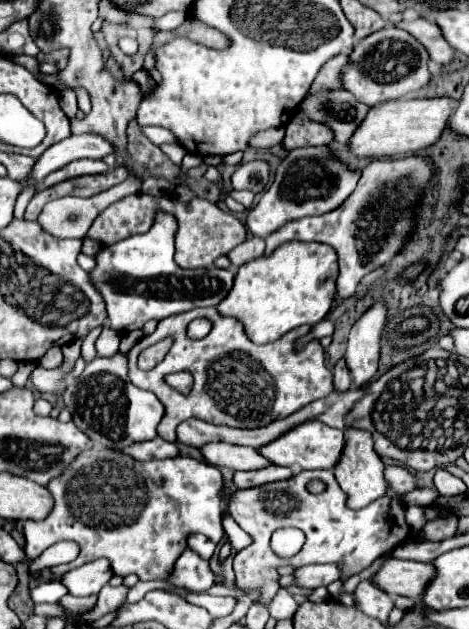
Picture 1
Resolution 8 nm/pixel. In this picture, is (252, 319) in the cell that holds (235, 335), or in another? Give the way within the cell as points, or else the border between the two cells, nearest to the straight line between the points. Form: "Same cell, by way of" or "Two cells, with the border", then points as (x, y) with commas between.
Two cells, with the border (217, 307), (220, 315), (232, 316), (242, 321), (247, 336), (255, 344), (263, 345), (276, 342), (282, 339), (287, 332), (298, 327), (306, 327)

